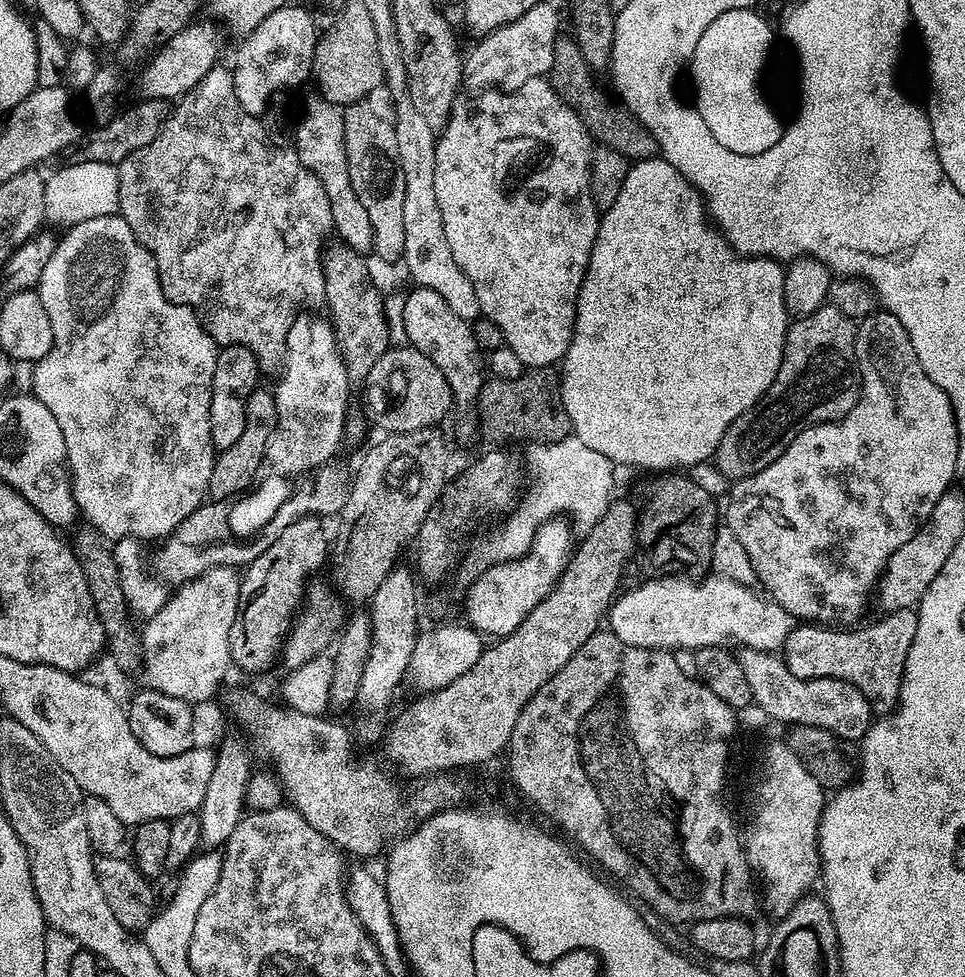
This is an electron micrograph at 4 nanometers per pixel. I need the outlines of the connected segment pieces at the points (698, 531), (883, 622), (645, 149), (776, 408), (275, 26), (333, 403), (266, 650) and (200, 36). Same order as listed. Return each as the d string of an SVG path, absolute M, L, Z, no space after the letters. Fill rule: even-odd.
M656 474L644 496L648 501L638 516L638 552L649 557L656 574L687 574L700 578L712 567L718 508L712 496L688 474Z
M899 608L881 617L865 628L856 626L851 630L819 622L797 623L782 649L784 665L798 678L834 678L846 682L868 699L877 717L887 716L900 701L906 654L910 654L910 642L918 634L918 618L911 608Z
M560 38L556 41L554 62L546 79L555 92L564 99L566 106L570 106L574 114L578 114L578 118L586 126L593 141L610 150L618 150L618 154L622 154L630 162L657 155L656 139L650 134L650 130L642 126L642 122L638 117L633 116L628 107L621 106L619 103L611 104L608 101L607 94L592 81L594 69L586 62L586 58L582 58L582 50L578 50L575 39L564 39Z
M825 302L818 310L814 310L812 314L806 314L805 316L793 319L791 323L789 323L786 342L784 343L784 353L782 354L782 362L778 366L778 374L776 375L775 382L772 384L772 389L768 391L767 397L763 403L750 410L746 410L746 414L742 414L730 425L722 438L722 442L716 448L714 465L716 464L717 470L720 471L722 475L729 476L729 481L735 482L742 478L750 478L754 474L758 474L758 470L766 470L766 466L770 466L770 462L774 462L783 454L786 450L786 446L790 446L790 442L801 428L809 428L815 424L827 424L834 420L840 420L846 414L850 414L850 410L860 398L860 374L856 371L856 325L857 321L855 319L843 313L842 310L832 302Z
M289 4L274 11L243 37L231 73L235 96L248 114L257 118L263 117L277 92L309 79L317 34L318 27L316 28L313 16L295 4Z
M297 315L286 334L280 381L274 387L278 418L266 457L267 467L273 473L289 478L300 478L321 469L335 457L332 455L339 450L340 440L345 439L344 426L350 410L348 371L338 350L331 319L304 315Z
M306 516L298 518L296 522L278 535L277 541L261 557L249 564L240 581L240 605L238 614L234 618L234 626L230 630L230 654L232 664L240 667L244 672L260 672L272 664L272 659L277 659L288 631L292 629L292 621L296 619L300 605L304 602L305 591L313 579L312 576L320 567L325 567L330 556L328 536L324 533L321 517Z
M193 22L174 38L151 53L148 65L140 72L140 96L145 100L175 101L184 93L192 91L206 78L210 69L217 67L220 56L221 29L215 23ZM220 31L220 32L219 32ZM152 60L152 61L151 61ZM176 96L176 97L175 97Z

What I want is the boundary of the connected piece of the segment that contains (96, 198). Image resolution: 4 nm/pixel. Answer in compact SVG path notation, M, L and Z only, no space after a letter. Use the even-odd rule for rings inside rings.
M76 160L47 177L44 186L44 215L47 223L71 226L90 218L106 218L119 213L117 165Z

